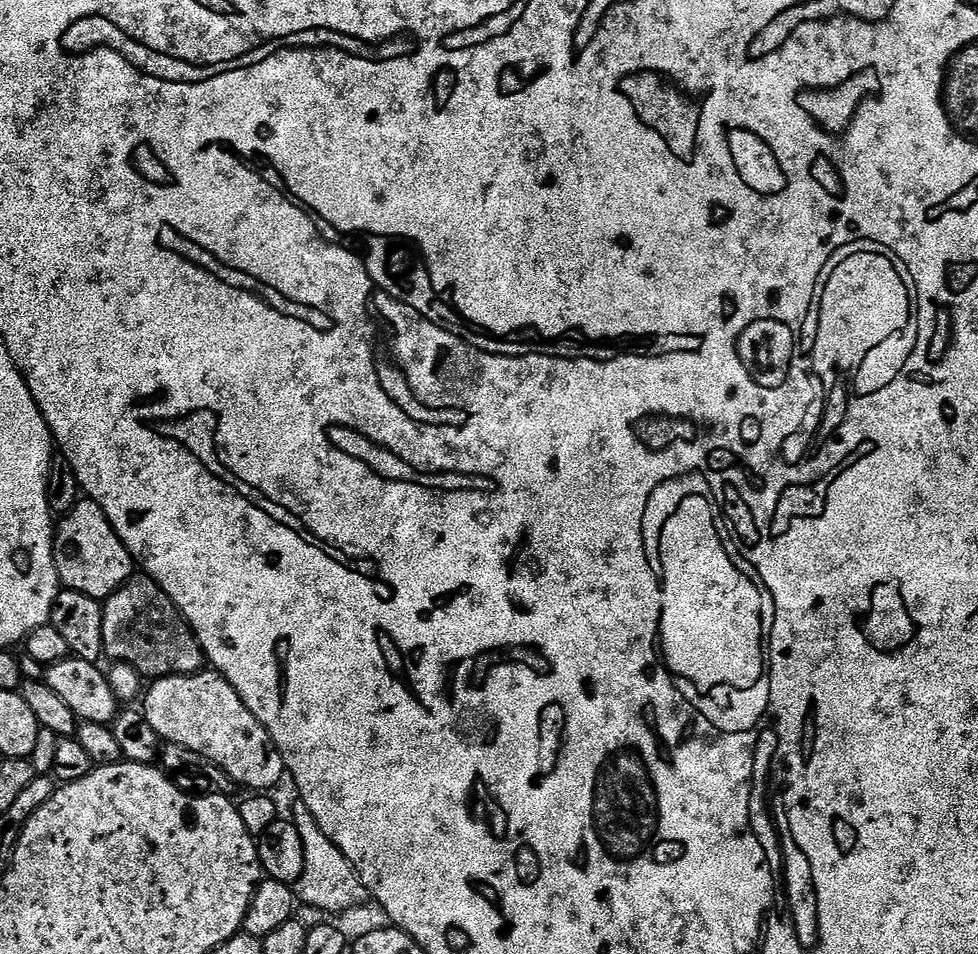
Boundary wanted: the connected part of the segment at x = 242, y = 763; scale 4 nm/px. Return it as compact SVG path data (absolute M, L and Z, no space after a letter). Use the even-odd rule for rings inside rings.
M215 670L193 672L191 676L161 676L151 681L152 689L144 696L142 711L146 722L154 726L161 741L186 746L186 750L194 750L194 754L202 754L202 758L210 758L214 766L236 781L237 785L248 787L248 790L272 790L280 779L285 779L286 769L282 754L276 749L276 743L270 738L266 726L250 714L246 702L234 690L234 686L225 676Z

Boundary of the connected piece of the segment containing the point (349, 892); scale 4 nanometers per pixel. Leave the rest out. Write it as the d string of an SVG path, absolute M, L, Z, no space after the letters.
M296 802L290 819L298 826L298 834L302 834L302 850L306 854L302 878L294 885L299 903L339 914L367 901L369 894L362 878L356 873L356 868L348 861L346 854L342 854L342 850L338 850L338 846L334 846L326 834L322 834L322 826L318 826L314 814L310 814L303 802Z

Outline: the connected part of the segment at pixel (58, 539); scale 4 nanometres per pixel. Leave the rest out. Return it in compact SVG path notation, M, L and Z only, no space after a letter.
M87 498L77 500L69 512L59 517L54 528L52 553L61 585L67 591L86 594L101 602L113 596L134 576L134 561L122 538L118 538L114 526L110 526L102 506Z

